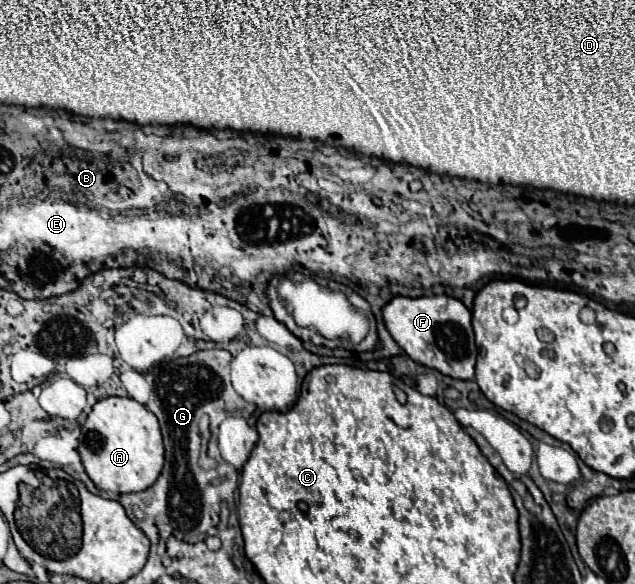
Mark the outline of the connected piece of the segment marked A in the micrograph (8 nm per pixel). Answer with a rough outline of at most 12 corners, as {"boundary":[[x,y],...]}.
{"boundary":[[93,405],[77,451],[101,491],[141,493],[165,461],[157,417]]}

